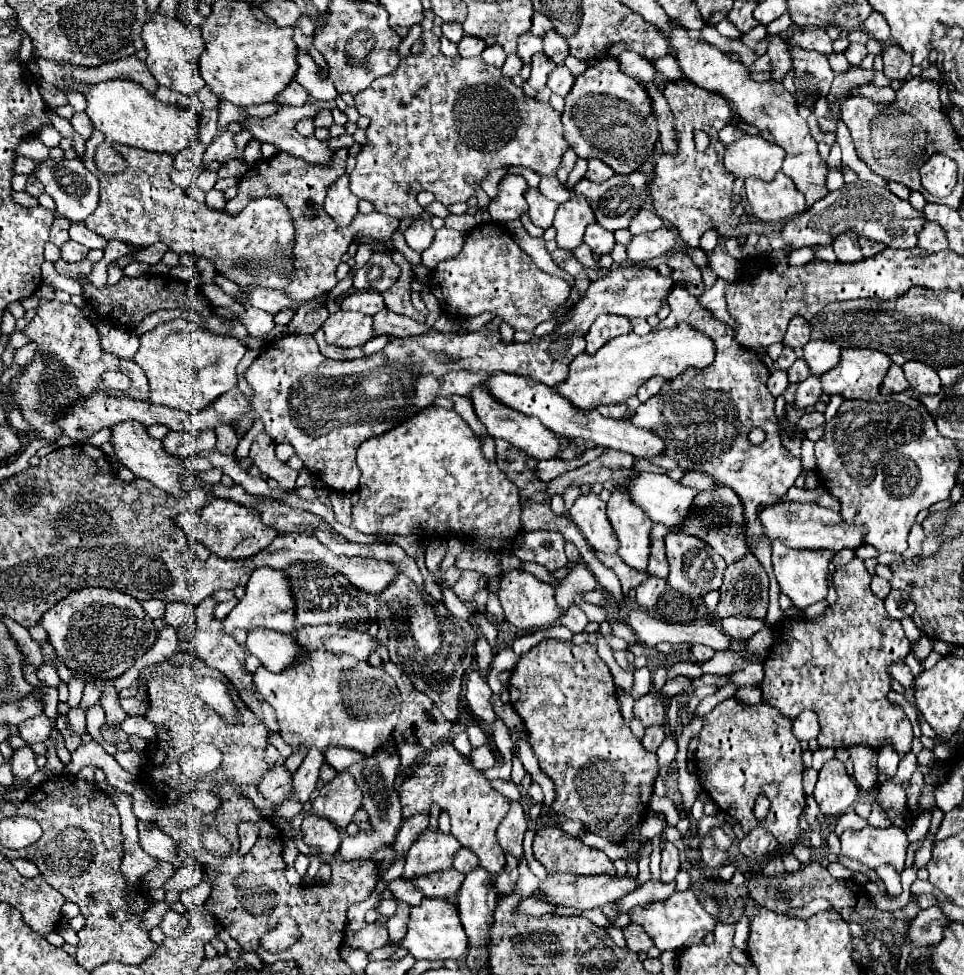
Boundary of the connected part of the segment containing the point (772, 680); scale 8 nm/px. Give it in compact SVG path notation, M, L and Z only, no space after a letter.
M855 557L855 559L851 559L847 565L839 565L839 567L835 569L835 573L833 573L833 585L835 585L835 589L837 589L837 601L835 601L835 605L829 605L827 611L825 611L823 615L815 617L813 621L809 621L809 619L805 619L805 617L801 617L801 619L785 617L783 621L779 621L779 623L773 627L775 643L773 643L773 647L769 649L767 659L763 661L765 677L763 677L761 691L763 691L763 701L769 703L769 705L773 705L773 707L777 707L777 709L783 713L783 717L787 717L787 719L793 719L795 715L799 715L799 713L805 711L805 709L813 709L813 711L817 713L817 717L819 717L819 723L821 723L819 747L831 747L831 749L841 749L841 747L845 747L845 749L849 749L851 745L867 745L867 747L871 747L871 749L883 749L883 745L895 745L895 751L903 757L903 755L907 755L907 753L911 751L913 727L911 727L911 721L907 719L905 711L903 711L897 703L891 703L891 701L887 699L887 695L889 695L889 691L891 691L891 681L893 681L891 675L889 675L889 667L895 665L895 663L903 663L903 661L905 661L905 657L907 657L909 651L911 651L911 643L907 641L901 623L899 623L899 621L891 621L891 617L887 617L887 611L885 611L883 601L881 601L879 597L873 595L869 583L871 583L871 573L865 569L863 561Z

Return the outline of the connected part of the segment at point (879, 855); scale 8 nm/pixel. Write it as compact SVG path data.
M867 825L861 831L845 831L839 835L841 853L855 859L869 869L877 869L885 863L893 865L897 873L905 869L905 851L909 847L907 831L901 827L877 829Z

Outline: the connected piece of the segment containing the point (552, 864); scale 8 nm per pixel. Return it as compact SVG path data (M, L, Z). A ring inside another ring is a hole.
M543 827L541 831L537 831L533 841L533 855L547 869L547 873L559 873L559 871L575 873L575 875L599 875L599 873L613 875L615 873L613 861L603 851L587 847L585 843L581 843L581 839L567 835L559 827Z

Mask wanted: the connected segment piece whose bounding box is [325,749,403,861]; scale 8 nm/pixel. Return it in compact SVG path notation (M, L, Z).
M327 749L325 751L325 759L331 767L335 767L337 771L349 771L359 789L363 791L363 807L369 813L369 823L371 829L363 829L357 835L344 837L339 847L339 855L345 861L353 861L353 859L371 859L383 845L391 845L391 841L395 839L403 817L401 817L401 803L395 791L395 777L397 777L397 767L399 767L399 755L387 755L387 753L375 753L371 757L363 757L361 753L355 753L353 749Z

